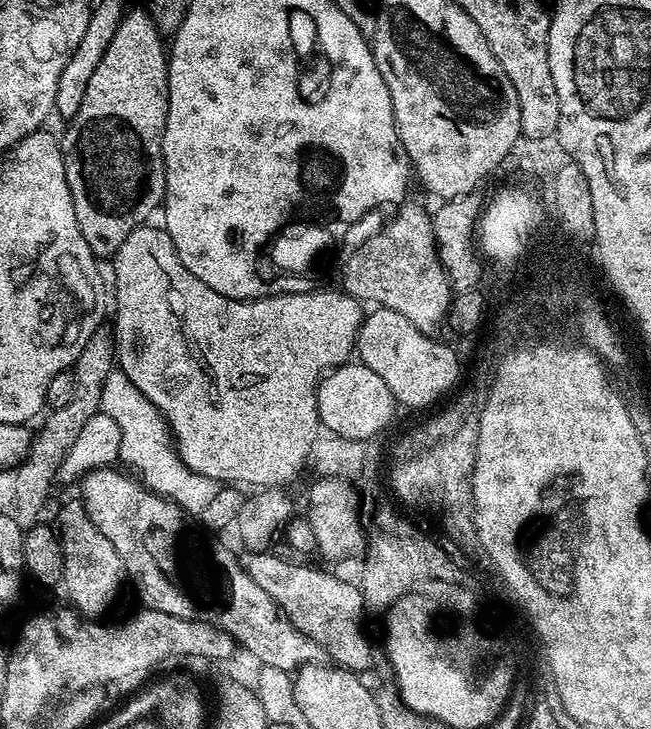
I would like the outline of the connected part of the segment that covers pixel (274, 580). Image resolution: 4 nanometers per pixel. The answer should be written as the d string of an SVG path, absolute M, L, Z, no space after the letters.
M252 550L247 555L242 563L250 578L254 578L270 598L274 598L288 621L302 630L306 638L318 642L321 653L329 661L349 672L364 674L372 664L372 644L364 633L366 607L364 595L357 586L343 581L335 571L323 572L303 562L291 564L283 561L272 550Z

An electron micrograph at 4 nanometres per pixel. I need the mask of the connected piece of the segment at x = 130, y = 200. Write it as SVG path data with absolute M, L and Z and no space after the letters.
M136 8L125 11L114 38L102 62L94 69L86 85L86 98L76 116L71 117L68 129L62 135L66 182L74 202L74 218L78 218L78 230L86 238L86 246L97 258L115 257L116 251L126 242L135 228L141 227L152 211L164 202L166 170L162 154L162 138L168 117L168 58L165 37L154 22L151 11Z

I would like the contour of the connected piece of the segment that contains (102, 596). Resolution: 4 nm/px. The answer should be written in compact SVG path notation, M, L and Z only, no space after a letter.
M64 504L58 521L58 531L60 542L64 546L63 583L68 584L68 596L72 599L70 601L71 607L86 618L103 617L103 612L110 611L112 603L119 598L124 584L126 588L124 563L118 554L118 550L114 550L114 546L102 535L102 530L98 530L98 526L94 526L94 522L90 522L84 508L70 508Z

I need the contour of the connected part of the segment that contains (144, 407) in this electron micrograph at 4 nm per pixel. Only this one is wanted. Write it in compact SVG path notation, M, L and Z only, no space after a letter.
M113 370L106 374L106 382L102 382L102 402L100 411L110 414L122 432L122 444L119 459L132 468L137 468L139 479L150 492L156 492L166 500L173 500L188 514L199 514L206 510L206 505L218 495L221 481L192 472L180 461L180 453L176 451L171 428L164 415L130 382L124 372Z

